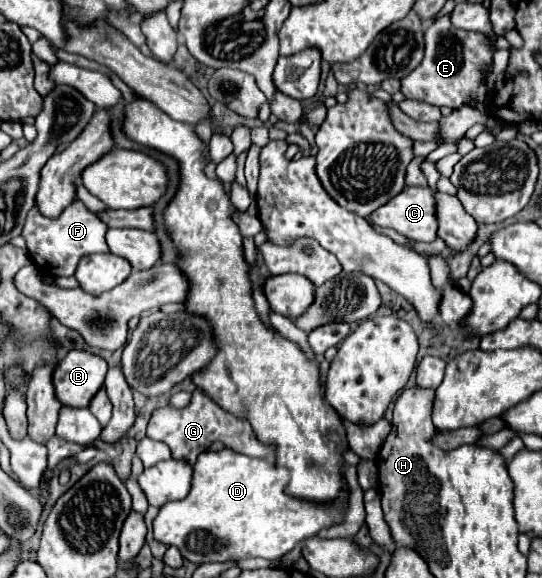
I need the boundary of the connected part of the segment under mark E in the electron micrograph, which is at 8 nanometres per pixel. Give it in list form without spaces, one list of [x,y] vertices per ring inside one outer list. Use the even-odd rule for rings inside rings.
[[[449,16],[435,20],[425,30],[425,58],[417,70],[401,80],[401,92],[409,100],[429,102],[433,106],[459,108],[469,100],[487,102],[489,90],[481,84],[483,68],[491,64],[493,48],[491,42],[479,32],[465,32],[451,26]]]

